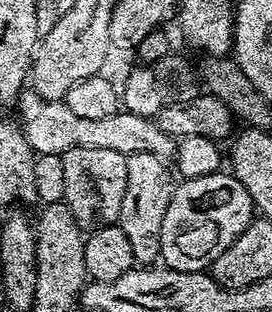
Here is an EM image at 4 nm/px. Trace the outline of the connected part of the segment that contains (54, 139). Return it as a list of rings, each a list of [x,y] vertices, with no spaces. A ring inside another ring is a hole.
[[[26,89],[16,104],[16,110],[28,145],[39,156],[63,155],[68,149],[113,149],[115,153],[125,156],[152,153],[165,160],[176,151],[174,136],[164,133],[164,129],[160,129],[154,119],[140,117],[125,109],[112,113],[112,117],[80,117],[68,109],[66,102],[42,99],[32,89]]]

